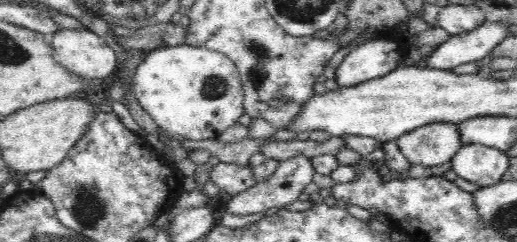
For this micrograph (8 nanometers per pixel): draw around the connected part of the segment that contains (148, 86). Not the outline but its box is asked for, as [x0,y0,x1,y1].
[131,43,245,139]

